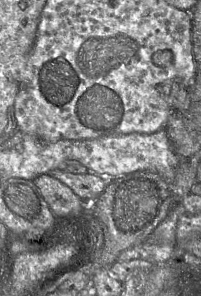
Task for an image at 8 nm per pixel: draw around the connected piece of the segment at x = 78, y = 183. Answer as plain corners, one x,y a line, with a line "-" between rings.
54,169
49,174
68,186
84,202
95,202
107,186
106,179
91,172
71,174
64,169

